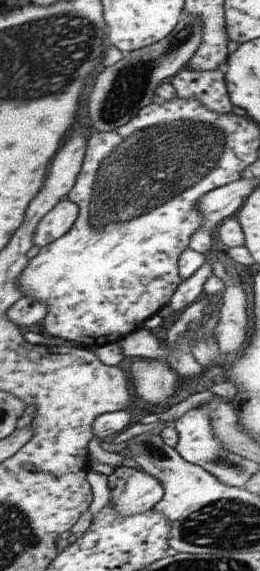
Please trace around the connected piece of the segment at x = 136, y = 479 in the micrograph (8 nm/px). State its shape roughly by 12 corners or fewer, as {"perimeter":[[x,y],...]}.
{"perimeter":[[139,468],[109,476],[120,515],[152,509],[164,483]]}

